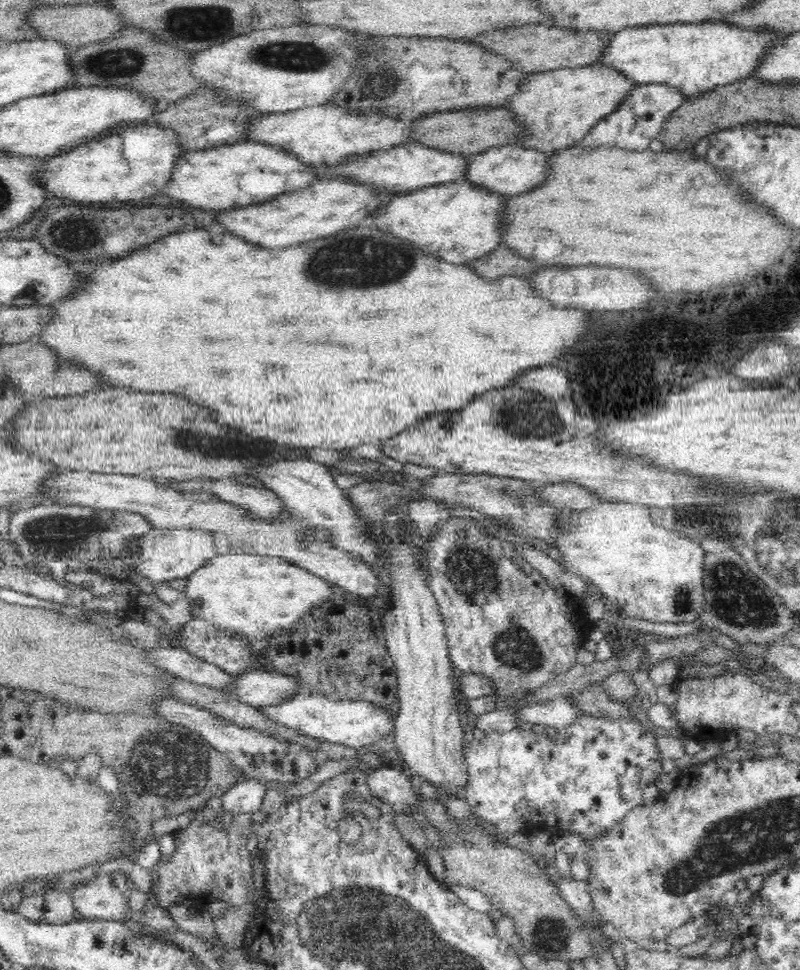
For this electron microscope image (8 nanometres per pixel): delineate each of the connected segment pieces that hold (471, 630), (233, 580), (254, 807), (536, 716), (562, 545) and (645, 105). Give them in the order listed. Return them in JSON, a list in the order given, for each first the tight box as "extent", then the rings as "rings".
[{"extent":[426,516,595,697],"rings":[[[450,516],[446,520],[441,520],[434,532],[434,539],[426,544],[426,564],[428,564],[429,572],[426,575],[427,586],[436,599],[438,610],[445,624],[445,638],[448,641],[452,664],[464,673],[478,672],[494,677],[494,681],[496,681],[496,692],[494,693],[498,693],[498,695],[518,695],[519,697],[523,695],[523,692],[542,687],[549,680],[570,670],[576,664],[576,652],[588,642],[588,634],[595,627],[595,622],[588,617],[588,611],[582,610],[582,604],[575,601],[576,598],[566,592],[558,592],[552,584],[546,582],[546,578],[542,576],[540,570],[536,570],[534,566],[530,565],[530,561],[526,562],[524,556],[518,554],[514,543],[508,542],[504,538],[488,536],[482,522],[478,522],[474,518]]]},{"extent":[181,551,334,641],"rings":[[[232,551],[208,560],[204,567],[188,576],[181,596],[189,602],[192,616],[204,617],[222,629],[240,631],[255,641],[292,628],[300,618],[321,608],[334,594],[332,586],[324,577],[282,557]]]},{"extent":[222,779,268,815],"rings":[[[255,779],[244,780],[228,790],[222,799],[222,812],[236,815],[238,813],[254,813],[262,808],[262,802],[268,794],[266,784]]]},{"extent":[516,696,578,730],"rings":[[[559,696],[546,702],[534,702],[530,705],[518,707],[516,710],[516,719],[522,725],[537,725],[540,727],[554,727],[557,730],[570,726],[578,716],[578,713],[569,697]]]},{"extent":[554,501,706,624],"rings":[[[606,501],[592,509],[572,511],[566,520],[564,534],[556,540],[554,547],[558,548],[561,554],[561,566],[566,572],[595,586],[602,596],[609,600],[610,604],[615,604],[627,618],[643,619],[658,624],[664,622],[696,624],[704,614],[706,552],[702,548],[702,542],[680,534],[680,529],[676,532],[676,529],[656,525],[650,517],[650,509],[646,506],[614,504]]]},{"extent":[580,84,685,151],"rings":[[[644,84],[639,85],[630,92],[628,100],[622,102],[618,110],[596,124],[590,132],[580,141],[581,148],[594,150],[600,146],[620,148],[629,151],[640,151],[648,149],[648,144],[656,138],[662,130],[664,121],[676,110],[685,98],[677,90],[665,84]]]}]

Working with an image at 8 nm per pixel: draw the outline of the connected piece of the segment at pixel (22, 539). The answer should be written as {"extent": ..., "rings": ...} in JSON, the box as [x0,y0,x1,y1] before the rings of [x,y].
{"extent":[10,505,153,566],"rings":[[[49,505],[36,506],[30,510],[14,512],[10,518],[10,539],[18,549],[22,560],[30,566],[39,566],[60,559],[71,563],[87,562],[88,560],[116,560],[122,550],[128,551],[130,542],[139,540],[153,528],[148,517],[134,511],[108,510],[92,508],[86,505]]]}

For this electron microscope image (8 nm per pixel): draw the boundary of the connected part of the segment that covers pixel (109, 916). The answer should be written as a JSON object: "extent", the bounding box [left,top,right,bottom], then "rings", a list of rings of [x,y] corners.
{"extent":[70,870,132,922],"rings":[[[109,870],[98,873],[96,878],[89,882],[74,886],[74,889],[70,893],[72,893],[74,908],[84,917],[90,917],[90,919],[100,917],[100,919],[115,920],[116,922],[126,922],[132,918],[132,907],[128,904],[128,900],[124,897],[124,894],[116,888]]]}

